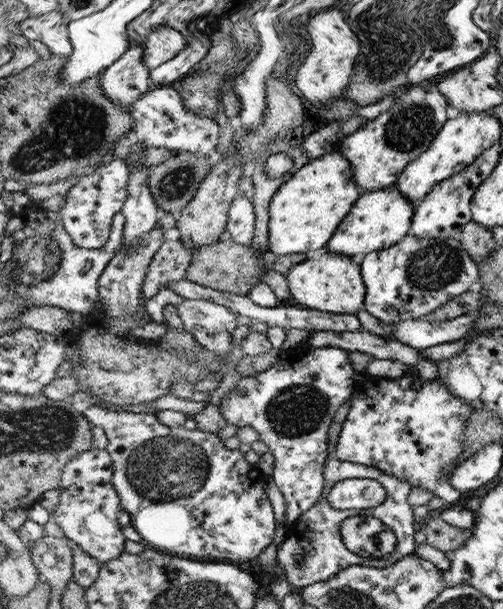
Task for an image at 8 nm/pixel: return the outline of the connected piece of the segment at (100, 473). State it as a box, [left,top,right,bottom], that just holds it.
[53,448,128,566]

